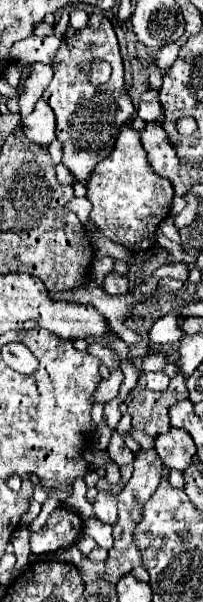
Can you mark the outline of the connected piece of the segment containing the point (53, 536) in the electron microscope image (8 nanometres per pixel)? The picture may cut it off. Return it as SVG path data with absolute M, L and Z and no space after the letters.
M57 507L42 531L32 533L30 549L34 555L56 553L58 549L72 547L82 531L82 519L78 513L66 507Z

